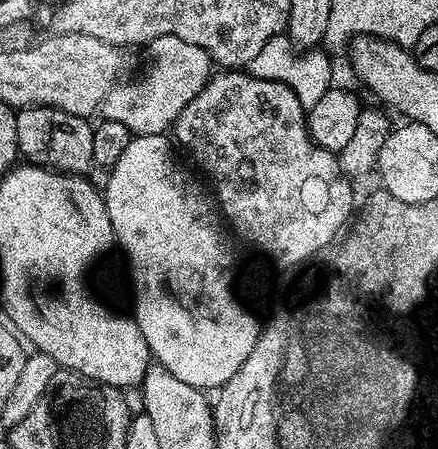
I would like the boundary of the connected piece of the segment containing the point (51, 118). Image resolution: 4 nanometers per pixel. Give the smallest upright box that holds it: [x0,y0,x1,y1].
[16,106,94,176]

